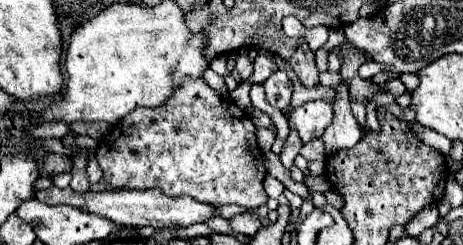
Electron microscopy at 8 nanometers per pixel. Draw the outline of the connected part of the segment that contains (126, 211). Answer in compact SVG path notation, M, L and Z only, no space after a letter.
M50 186L46 190L34 192L34 198L44 204L68 204L82 212L104 216L120 226L126 228L140 228L140 226L152 226L152 228L168 228L168 226L192 226L198 222L204 222L214 216L214 206L196 202L194 198L168 198L162 190L112 190L112 192L84 192L78 194L72 188L58 188Z

